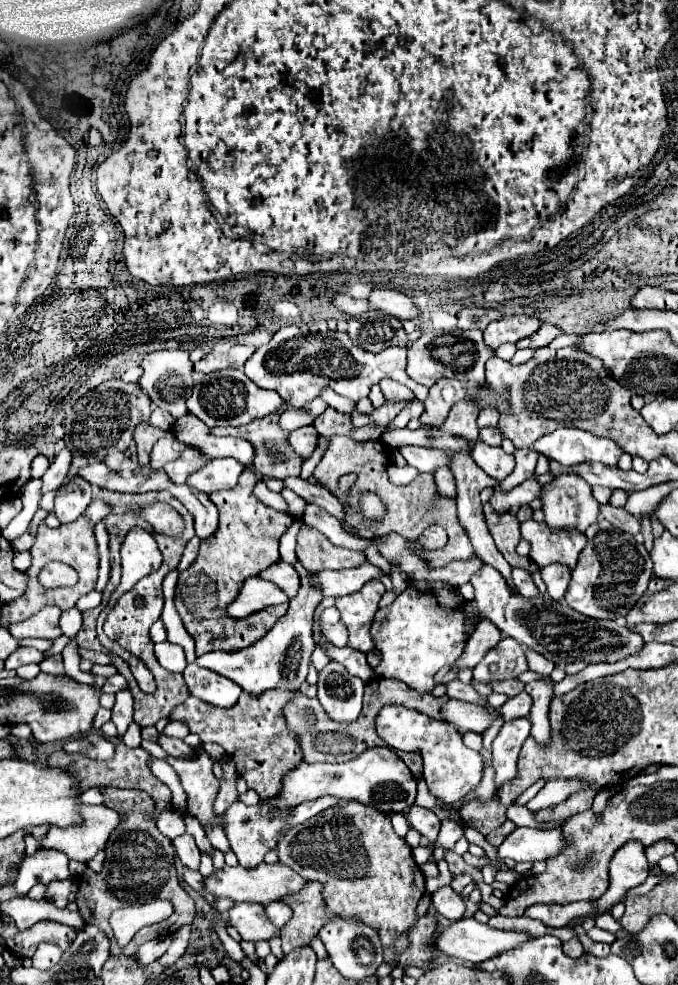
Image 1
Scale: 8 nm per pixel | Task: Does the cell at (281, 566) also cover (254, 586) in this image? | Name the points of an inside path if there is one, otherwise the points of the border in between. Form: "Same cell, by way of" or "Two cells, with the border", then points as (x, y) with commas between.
Two cells, with the border (258, 576), (267, 581), (271, 581), (271, 583), (275, 583), (277, 587), (279, 587), (284, 593), (286, 593), (286, 596), (288, 596), (290, 599)

